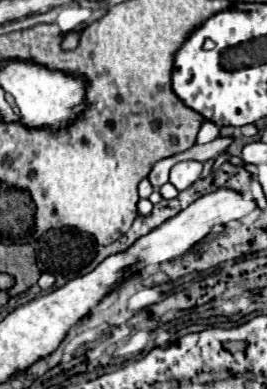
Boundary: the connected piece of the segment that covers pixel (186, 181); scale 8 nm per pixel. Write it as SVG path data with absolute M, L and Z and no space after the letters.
M199 161L177 163L177 165L171 169L171 183L173 183L179 191L191 187L199 177L201 177L201 163L199 163Z

